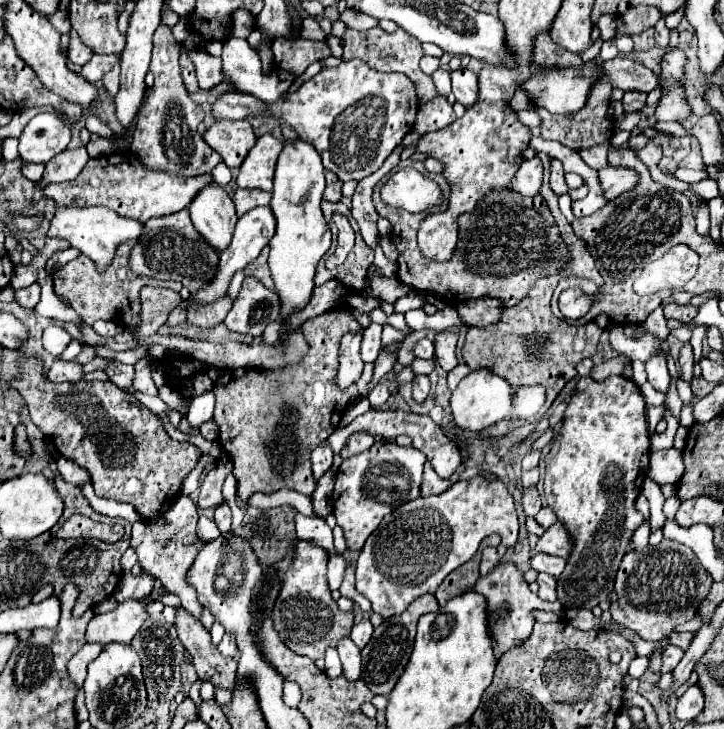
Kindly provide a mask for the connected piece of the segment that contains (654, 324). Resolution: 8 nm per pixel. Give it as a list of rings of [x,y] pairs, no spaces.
[[[662,305],[658,306],[658,308],[650,314],[650,318],[644,322],[644,326],[640,326],[640,328],[636,330],[636,338],[640,338],[644,330],[652,332],[652,334],[658,336],[658,338],[666,338],[666,336],[668,336],[670,328],[666,326],[666,318],[664,318],[664,314],[662,314]]]

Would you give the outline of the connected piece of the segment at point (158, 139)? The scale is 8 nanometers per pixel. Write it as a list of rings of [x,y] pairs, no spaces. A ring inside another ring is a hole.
[[[160,26],[154,34],[154,50],[150,72],[154,74],[154,92],[144,102],[130,150],[138,160],[154,172],[168,172],[178,176],[198,176],[212,172],[212,168],[222,160],[216,150],[212,150],[198,134],[198,124],[204,112],[194,104],[182,86],[180,66],[178,66],[178,42],[174,40],[168,26]]]

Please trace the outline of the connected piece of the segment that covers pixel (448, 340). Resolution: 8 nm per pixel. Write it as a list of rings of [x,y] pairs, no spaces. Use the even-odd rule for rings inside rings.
[[[452,330],[440,332],[440,334],[436,336],[436,358],[440,358],[440,366],[442,366],[446,372],[452,370],[452,368],[458,364],[458,360],[456,360],[456,350],[454,350],[458,338],[459,334],[452,332]]]

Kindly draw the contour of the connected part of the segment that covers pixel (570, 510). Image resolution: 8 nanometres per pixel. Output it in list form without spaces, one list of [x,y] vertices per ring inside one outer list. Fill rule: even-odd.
[[[608,376],[602,382],[592,378],[580,378],[572,400],[566,406],[562,428],[546,454],[544,492],[548,506],[556,512],[558,520],[566,524],[576,540],[572,556],[558,578],[558,600],[566,608],[594,608],[600,600],[606,600],[614,588],[614,578],[622,556],[628,550],[628,542],[634,530],[642,524],[642,514],[634,510],[634,502],[640,494],[640,486],[648,474],[648,446],[646,436],[646,404],[640,388],[634,380],[624,376]]]

